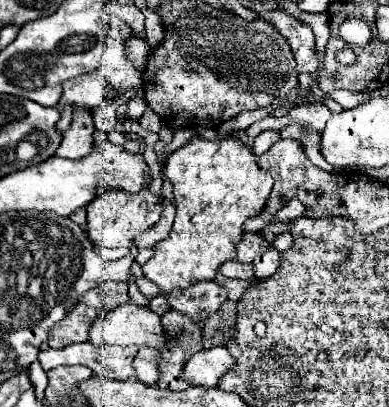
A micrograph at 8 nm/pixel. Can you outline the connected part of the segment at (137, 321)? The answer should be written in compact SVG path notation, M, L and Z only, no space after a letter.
M132 302L106 312L106 316L92 326L90 340L98 346L112 344L150 348L160 348L166 342L160 316L148 306L138 306Z

